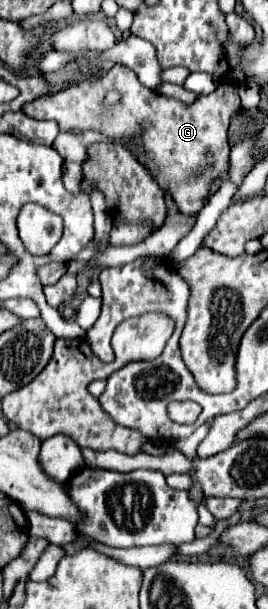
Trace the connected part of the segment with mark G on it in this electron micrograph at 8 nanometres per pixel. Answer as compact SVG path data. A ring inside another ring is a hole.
M115 64L111 70L71 84L69 88L35 98L23 104L23 114L35 120L53 120L63 130L97 130L113 142L127 146L137 160L151 172L159 188L171 196L179 214L197 216L207 204L211 184L227 178L229 166L229 122L241 110L237 88L217 86L211 94L199 94L193 104L183 104L149 90L133 70ZM107 92L119 92L119 102L105 106Z

